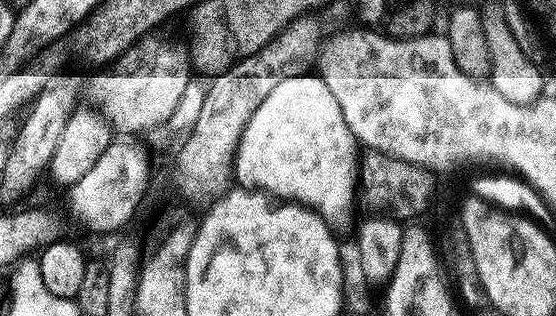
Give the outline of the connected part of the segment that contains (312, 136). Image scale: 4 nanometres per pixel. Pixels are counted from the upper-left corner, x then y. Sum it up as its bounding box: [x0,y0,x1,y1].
[235,75,360,230]

